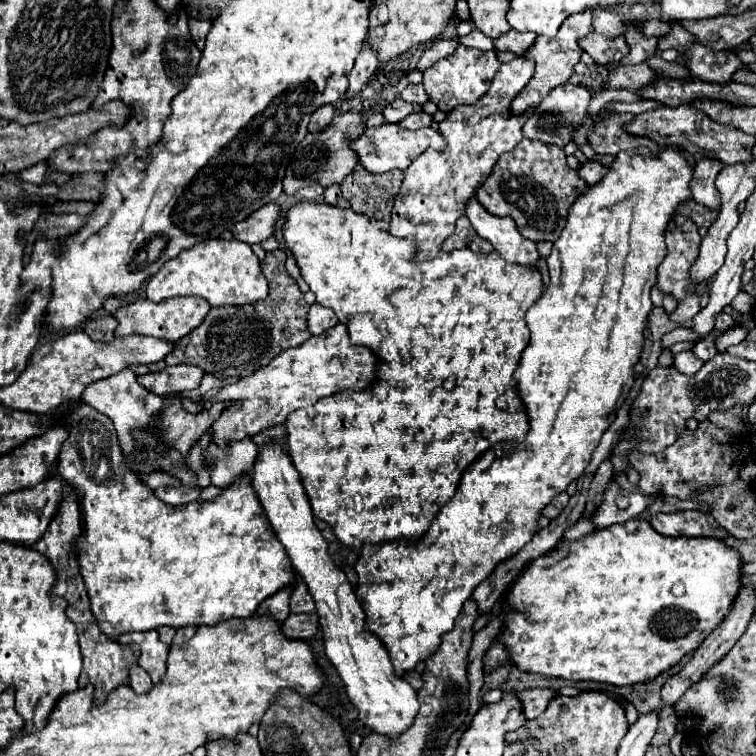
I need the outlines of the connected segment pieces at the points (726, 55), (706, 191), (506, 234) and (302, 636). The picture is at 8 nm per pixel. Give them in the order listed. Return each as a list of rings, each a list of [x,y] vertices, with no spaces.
[[[670,20],[670,32],[658,38],[658,50],[668,50],[674,48],[680,52],[680,56],[686,58],[686,68],[690,76],[708,80],[708,82],[718,82],[718,84],[728,84],[732,74],[742,66],[736,54],[728,52],[716,52],[708,46],[702,46],[696,42],[696,38],[684,30],[684,26],[678,20]]]
[[[700,158],[696,162],[692,178],[692,196],[698,204],[704,204],[708,208],[720,206],[720,192],[716,190],[714,180],[722,168],[724,164],[716,158]]]
[[[472,196],[472,200],[466,202],[466,216],[476,230],[476,234],[484,240],[488,240],[494,250],[508,262],[508,264],[528,264],[534,266],[540,258],[536,244],[528,242],[516,228],[516,222],[512,218],[500,218],[488,214],[480,202]]]
[[[290,614],[282,622],[282,632],[290,640],[306,640],[318,632],[318,614]]]

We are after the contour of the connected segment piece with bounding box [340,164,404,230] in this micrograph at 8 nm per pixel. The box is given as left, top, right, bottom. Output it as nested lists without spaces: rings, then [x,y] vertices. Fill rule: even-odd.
[[[356,164],[352,174],[342,180],[340,188],[342,196],[352,204],[354,212],[366,214],[374,226],[388,230],[392,204],[400,190],[402,178],[404,172],[400,170],[386,174],[368,174],[368,170]]]

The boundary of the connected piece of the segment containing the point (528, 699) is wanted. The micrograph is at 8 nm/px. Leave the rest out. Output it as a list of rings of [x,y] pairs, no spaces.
[[[534,688],[534,690],[524,690],[524,692],[518,692],[518,694],[516,694],[516,698],[518,698],[520,704],[522,704],[522,712],[524,712],[526,720],[538,718],[538,716],[546,710],[548,702],[550,702],[554,696],[556,696],[556,694],[554,694],[552,690],[548,690],[548,688]]]

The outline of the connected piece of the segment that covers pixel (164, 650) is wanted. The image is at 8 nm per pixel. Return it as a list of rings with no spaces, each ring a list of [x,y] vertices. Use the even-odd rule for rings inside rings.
[[[148,630],[144,634],[144,642],[140,644],[142,652],[138,658],[138,664],[150,674],[152,682],[158,684],[162,674],[166,672],[166,656],[168,656],[168,646],[160,642],[156,630]]]

